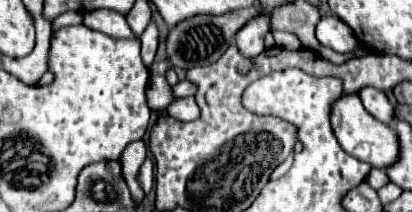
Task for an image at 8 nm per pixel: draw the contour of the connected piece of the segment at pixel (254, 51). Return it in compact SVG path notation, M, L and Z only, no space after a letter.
M258 16L250 24L246 24L234 38L238 50L246 58L254 58L264 50L264 36L268 32L268 16Z

